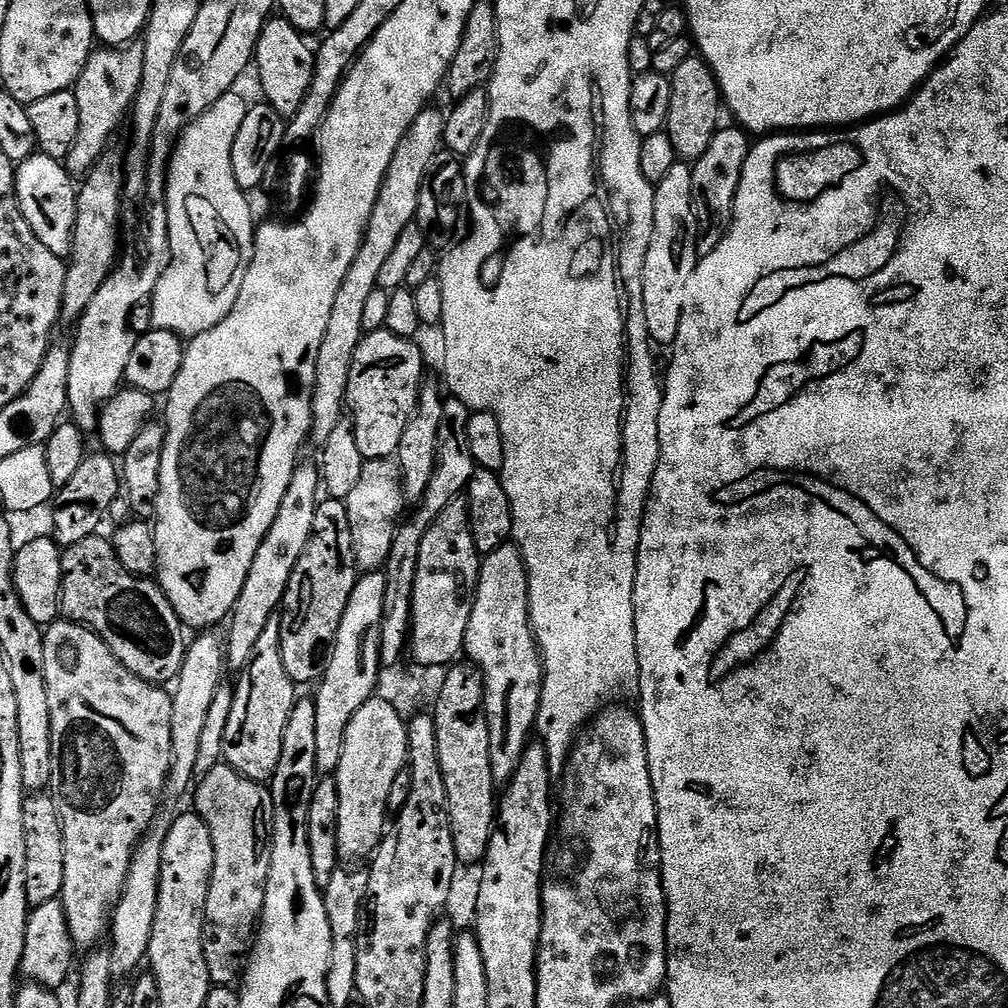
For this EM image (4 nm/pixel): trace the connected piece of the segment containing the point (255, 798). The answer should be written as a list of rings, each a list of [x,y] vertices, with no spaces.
[[[223,762],[199,777],[195,792],[194,811],[203,818],[206,826],[210,826],[210,838],[214,838],[214,874],[210,878],[210,890],[204,911],[206,970],[210,970],[213,985],[232,986],[244,975],[248,953],[252,951],[254,937],[258,931],[260,913],[264,910],[272,853],[272,794],[261,781],[246,778]]]

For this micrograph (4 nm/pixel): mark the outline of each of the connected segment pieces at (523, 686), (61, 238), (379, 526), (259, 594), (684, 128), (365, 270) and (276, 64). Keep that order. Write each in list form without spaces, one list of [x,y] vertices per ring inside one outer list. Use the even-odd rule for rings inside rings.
[[[505,542],[500,547],[495,548],[493,552],[487,553],[483,557],[480,566],[480,581],[476,587],[476,600],[472,603],[470,626],[466,630],[466,638],[464,639],[463,655],[471,661],[484,681],[484,713],[488,719],[488,729],[490,730],[490,762],[492,763],[492,773],[497,785],[504,786],[511,780],[514,770],[520,765],[520,758],[524,753],[524,749],[530,743],[528,735],[533,735],[536,726],[536,715],[540,709],[540,682],[544,679],[544,666],[540,662],[540,649],[536,647],[536,636],[532,633],[532,625],[528,623],[528,575],[524,570],[524,560],[520,557],[520,549],[516,547],[515,543]]]
[[[37,154],[19,161],[16,170],[16,197],[18,206],[30,222],[30,230],[50,250],[50,254],[61,258],[71,257],[72,231],[76,221],[77,185],[74,177],[61,161],[43,154]]]
[[[391,459],[367,461],[358,478],[358,486],[350,490],[346,503],[357,569],[364,572],[383,569],[388,563],[394,525],[401,519],[400,507],[406,504],[397,465]]]
[[[300,462],[296,465],[294,474],[290,478],[290,486],[286,486],[286,494],[282,498],[282,506],[278,506],[278,514],[274,518],[270,530],[264,535],[263,542],[261,542],[258,546],[258,550],[254,554],[254,562],[250,566],[250,574],[242,586],[242,594],[238,594],[238,602],[232,607],[230,623],[227,625],[227,627],[229,626],[228,640],[226,636],[226,644],[229,649],[232,647],[249,648],[249,650],[252,650],[265,639],[264,631],[267,630],[268,623],[270,623],[271,620],[273,623],[278,609],[284,603],[284,595],[288,589],[290,574],[294,570],[294,566],[298,562],[302,550],[306,550],[306,542],[310,538],[310,530],[314,526],[316,506],[322,499],[322,493],[320,491],[319,467],[317,467],[315,463],[304,463],[305,462]]]
[[[689,58],[682,62],[670,75],[670,79],[672,89],[666,131],[677,157],[684,162],[695,162],[702,154],[706,154],[706,146],[710,146],[712,135],[721,123],[720,86],[716,83],[716,75],[712,73],[712,69],[700,58]]]
[[[429,106],[414,118],[408,132],[398,142],[398,150],[394,150],[394,158],[384,175],[384,181],[378,194],[378,202],[374,202],[374,210],[370,214],[368,228],[364,231],[364,241],[338,290],[338,298],[334,298],[334,310],[330,310],[330,322],[326,325],[326,334],[322,338],[322,346],[318,346],[316,359],[316,385],[312,387],[312,430],[311,435],[323,438],[342,422],[350,382],[350,366],[352,355],[365,335],[362,330],[362,313],[370,294],[377,288],[378,273],[382,270],[386,258],[394,250],[398,238],[402,238],[402,230],[414,223],[418,210],[418,198],[422,190],[424,176],[432,167],[444,143],[444,122],[446,116],[435,106]]]
[[[272,18],[265,24],[256,43],[254,72],[256,68],[257,74],[260,75],[260,88],[265,96],[263,99],[281,118],[291,118],[295,115],[302,106],[314,78],[316,53],[312,48],[308,49],[304,40],[307,39],[290,21]]]

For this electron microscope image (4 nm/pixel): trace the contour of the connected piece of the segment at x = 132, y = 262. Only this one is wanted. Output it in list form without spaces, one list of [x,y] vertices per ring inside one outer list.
[[[128,256],[117,263],[113,273],[104,281],[104,285],[94,294],[90,306],[86,306],[83,316],[80,317],[76,328],[76,341],[71,341],[70,374],[68,375],[68,412],[71,423],[76,424],[85,434],[95,433],[98,428],[100,410],[107,404],[111,396],[121,391],[126,362],[130,362],[130,350],[136,345],[137,329],[132,329],[132,319],[140,307],[147,305],[156,290],[156,283],[160,280],[162,260],[152,256],[139,264],[134,257]]]

